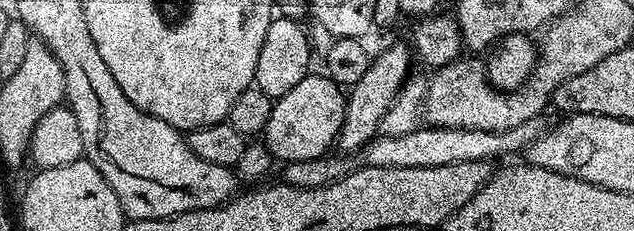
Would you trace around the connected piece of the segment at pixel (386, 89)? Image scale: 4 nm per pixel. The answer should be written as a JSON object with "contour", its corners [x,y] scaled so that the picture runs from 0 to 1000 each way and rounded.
{"contour":[[[628,182],[623,199],[610,208],[604,234],[591,229],[588,238],[580,312],[574,312],[574,329],[568,329],[568,346],[562,368],[550,377],[549,420],[546,429],[546,532],[536,554],[533,593],[530,602],[532,645],[539,645],[539,658],[563,658],[598,576],[603,541],[603,519],[607,489],[620,459],[620,442],[626,433],[628,407],[632,398],[634,377],[648,333],[647,307],[647,251],[650,268],[650,216],[645,195],[640,199],[634,182]]]}

